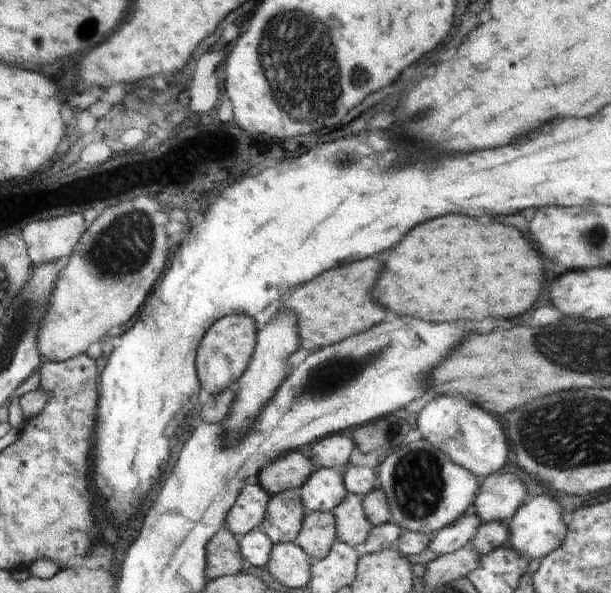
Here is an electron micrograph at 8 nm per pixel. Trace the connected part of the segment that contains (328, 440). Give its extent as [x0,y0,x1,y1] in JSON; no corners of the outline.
[309,434,355,468]

